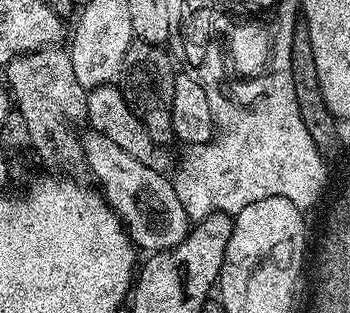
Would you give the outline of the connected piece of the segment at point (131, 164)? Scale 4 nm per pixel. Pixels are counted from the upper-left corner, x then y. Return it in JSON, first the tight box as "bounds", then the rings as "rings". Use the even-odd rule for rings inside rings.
{"bounds":[83,130,190,253],"rings":[[[88,130],[83,133],[83,161],[88,164],[95,183],[104,198],[124,221],[128,235],[137,249],[145,253],[164,252],[181,244],[188,237],[190,217],[176,193],[176,185],[159,172],[159,167],[138,162],[134,154],[126,154],[122,146],[110,142],[102,133]],[[89,131],[89,132],[88,132]],[[100,183],[100,184],[99,184]]]}

